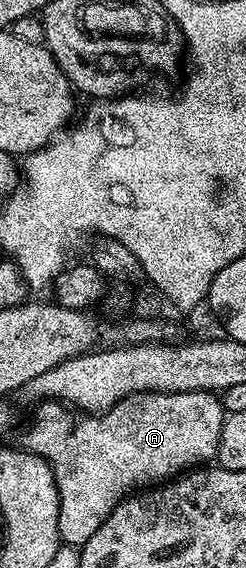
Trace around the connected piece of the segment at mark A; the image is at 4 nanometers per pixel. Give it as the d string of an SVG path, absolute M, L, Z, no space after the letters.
M137 392L100 414L82 414L48 398L38 404L19 444L24 451L43 457L53 471L59 494L59 534L65 546L84 546L126 496L164 485L212 461L227 415L222 397L212 392Z

